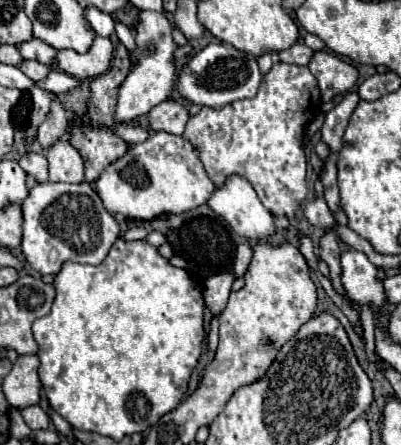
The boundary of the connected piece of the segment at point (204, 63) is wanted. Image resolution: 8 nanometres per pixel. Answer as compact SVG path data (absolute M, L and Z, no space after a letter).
M210 43L202 51L192 55L192 59L186 63L186 67L182 67L182 71L178 73L176 91L182 99L186 99L194 105L220 109L222 105L228 105L236 99L254 97L260 87L260 81L262 81L262 75L260 75L254 55L238 51L228 45Z

